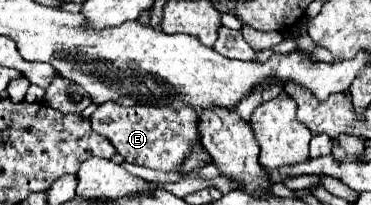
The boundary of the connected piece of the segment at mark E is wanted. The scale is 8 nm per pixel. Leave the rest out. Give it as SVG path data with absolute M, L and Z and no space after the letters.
M105 102L103 106L97 106L97 110L93 112L91 126L97 134L103 134L127 162L163 172L179 170L183 166L183 160L191 156L191 148L195 144L201 144L197 128L199 116L193 108L183 110L155 106L125 108L115 102Z

